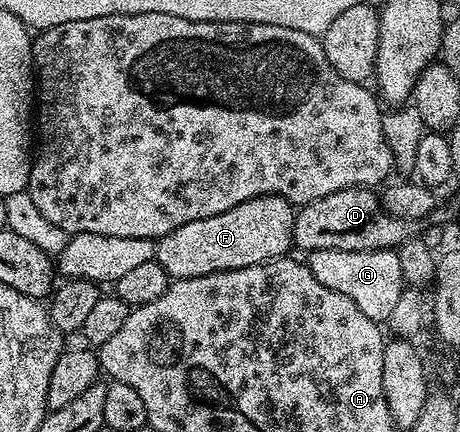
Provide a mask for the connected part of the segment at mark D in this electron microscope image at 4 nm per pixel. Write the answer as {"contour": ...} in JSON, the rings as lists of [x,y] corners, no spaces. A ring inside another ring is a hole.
{"contour":[[[371,188],[343,189],[334,191],[314,203],[303,206],[297,212],[296,226],[294,227],[293,242],[301,245],[304,251],[314,249],[341,249],[342,251],[366,251],[367,249],[396,249],[403,241],[413,236],[413,222],[402,219],[398,215],[390,215],[383,207],[381,198],[376,197]]]}

